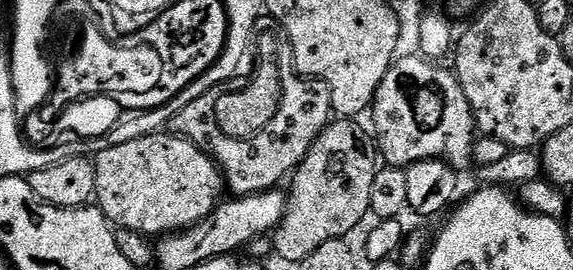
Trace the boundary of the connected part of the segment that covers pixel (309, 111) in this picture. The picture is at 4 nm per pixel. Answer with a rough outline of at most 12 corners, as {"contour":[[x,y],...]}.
{"contour":[[283,76],[273,120],[226,137],[212,93],[170,122],[215,159],[233,196],[279,188],[333,109],[326,84]]}

